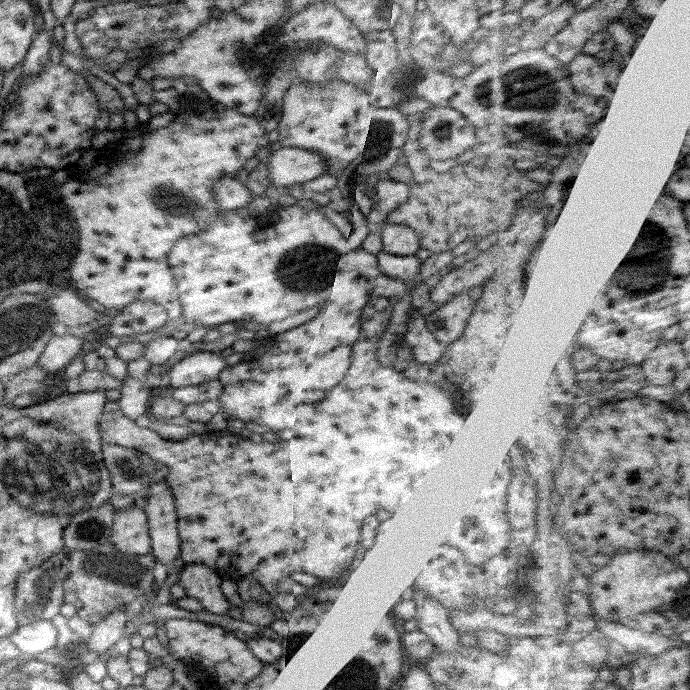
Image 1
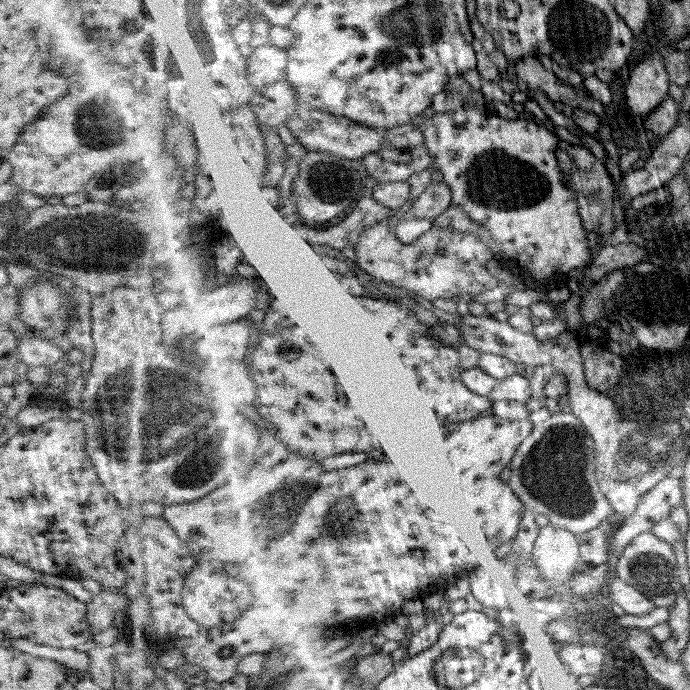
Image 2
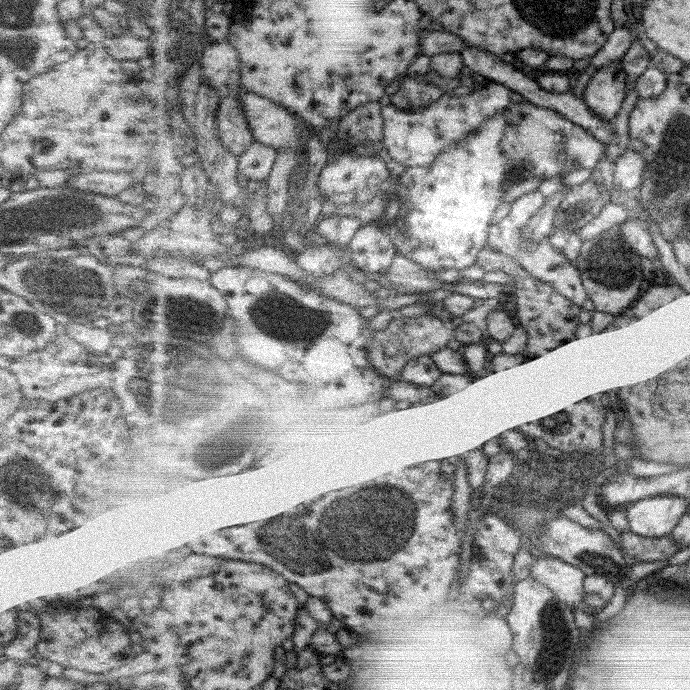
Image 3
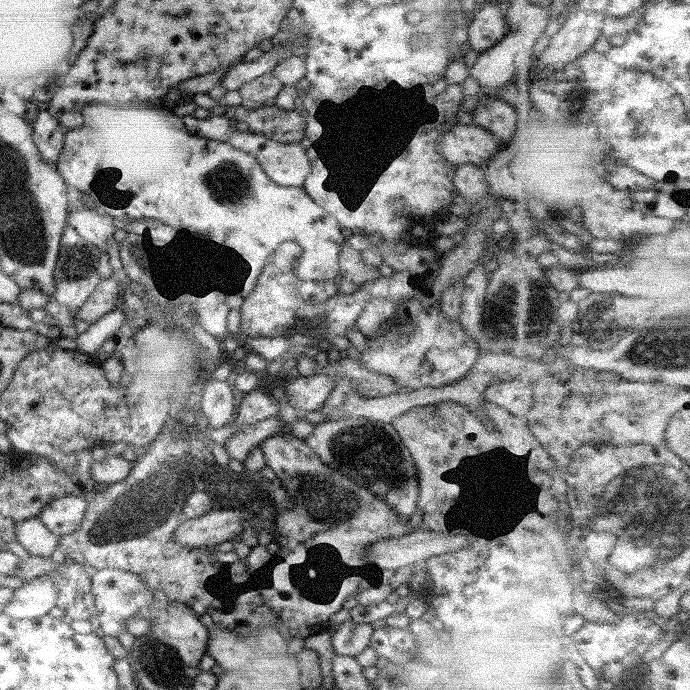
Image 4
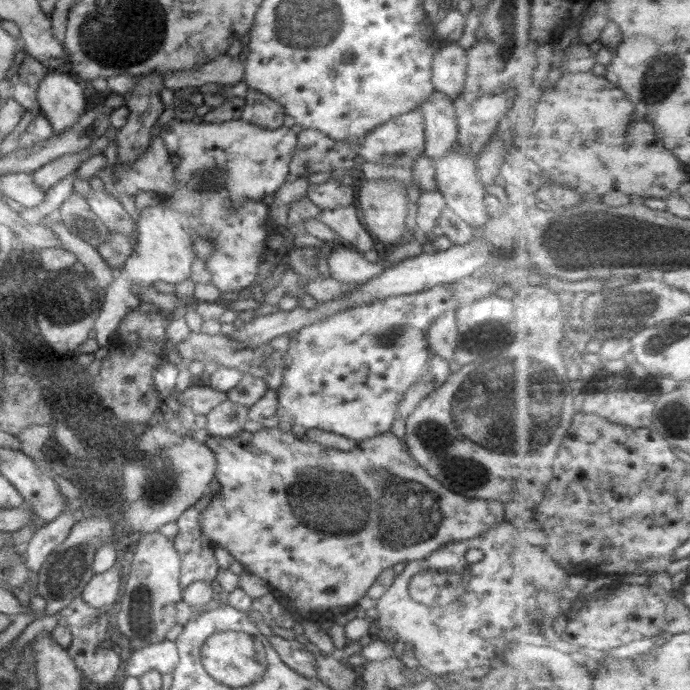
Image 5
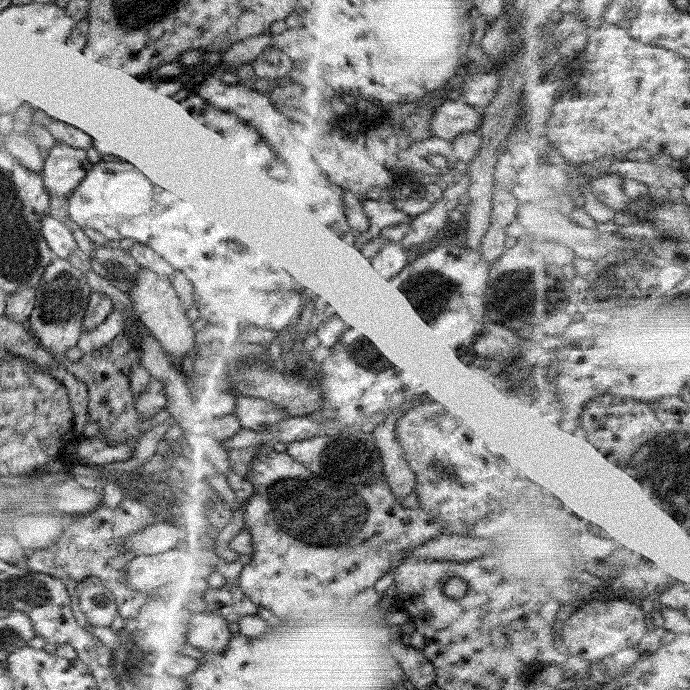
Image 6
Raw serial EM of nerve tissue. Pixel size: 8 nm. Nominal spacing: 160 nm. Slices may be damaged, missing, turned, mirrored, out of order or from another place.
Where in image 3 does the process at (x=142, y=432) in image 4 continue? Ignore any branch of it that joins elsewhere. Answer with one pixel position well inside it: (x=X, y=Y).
(x=670, y=399)

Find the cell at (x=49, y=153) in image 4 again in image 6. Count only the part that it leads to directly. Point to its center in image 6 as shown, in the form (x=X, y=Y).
(x=19, y=146)

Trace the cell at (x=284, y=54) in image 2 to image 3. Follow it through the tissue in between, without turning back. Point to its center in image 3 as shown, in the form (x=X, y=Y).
(x=220, y=61)

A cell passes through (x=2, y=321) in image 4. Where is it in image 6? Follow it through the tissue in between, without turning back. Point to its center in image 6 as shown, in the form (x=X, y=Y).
(x=110, y=403)

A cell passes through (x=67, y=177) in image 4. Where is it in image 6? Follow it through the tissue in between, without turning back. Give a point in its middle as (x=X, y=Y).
(x=65, y=166)

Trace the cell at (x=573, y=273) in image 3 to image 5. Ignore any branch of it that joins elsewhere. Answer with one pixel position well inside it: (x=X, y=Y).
(x=216, y=166)

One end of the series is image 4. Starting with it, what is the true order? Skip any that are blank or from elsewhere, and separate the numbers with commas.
4, 6, 3, 5, 2, 1

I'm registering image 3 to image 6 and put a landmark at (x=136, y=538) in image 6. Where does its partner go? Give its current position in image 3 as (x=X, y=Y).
(x=547, y=532)

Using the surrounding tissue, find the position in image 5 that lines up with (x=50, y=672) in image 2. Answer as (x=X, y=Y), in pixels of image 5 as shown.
(x=616, y=669)

